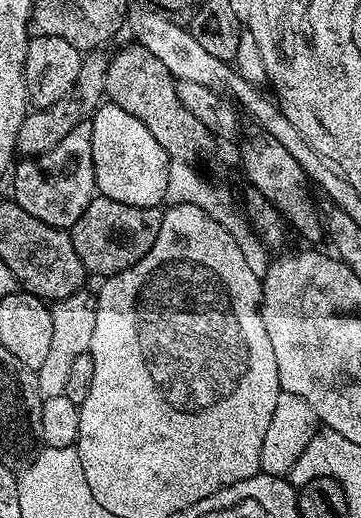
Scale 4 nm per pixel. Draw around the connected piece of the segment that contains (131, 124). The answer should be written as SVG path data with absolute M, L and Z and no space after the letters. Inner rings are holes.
M111 103L101 104L92 114L90 124L97 194L134 207L155 209L163 206L170 158L162 143L158 143L134 115Z

